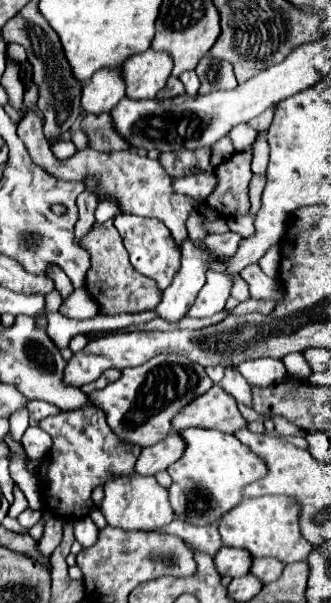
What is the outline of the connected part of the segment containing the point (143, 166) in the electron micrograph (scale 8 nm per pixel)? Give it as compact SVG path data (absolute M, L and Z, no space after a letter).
M30 112L18 124L18 136L24 140L34 164L38 164L40 168L46 168L46 172L50 172L54 178L86 182L86 176L94 176L94 180L98 180L98 184L92 192L96 198L100 196L100 190L102 190L104 194L112 196L120 204L122 210L132 210L132 214L152 216L152 218L158 218L160 222L164 222L166 228L172 232L172 238L176 240L178 246L182 246L182 240L188 240L186 220L188 220L190 212L196 208L196 200L172 192L170 176L164 172L164 168L160 166L158 160L138 156L136 150L132 150L132 148L122 150L122 152L110 152L110 154L94 152L94 148L86 148L86 150L78 150L68 160L58 160L54 156L50 144L46 142L46 138L42 136L42 120Z

